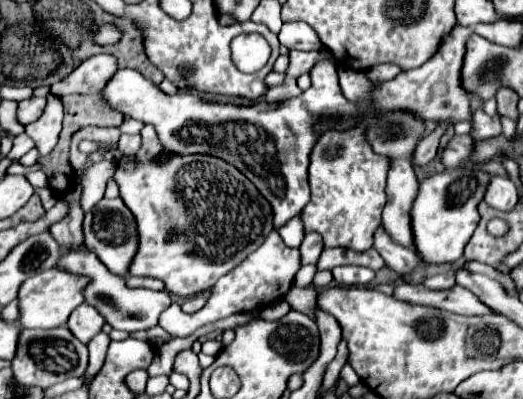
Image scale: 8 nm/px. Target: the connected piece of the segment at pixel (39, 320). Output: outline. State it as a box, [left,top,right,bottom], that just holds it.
[18,268,86,328]

